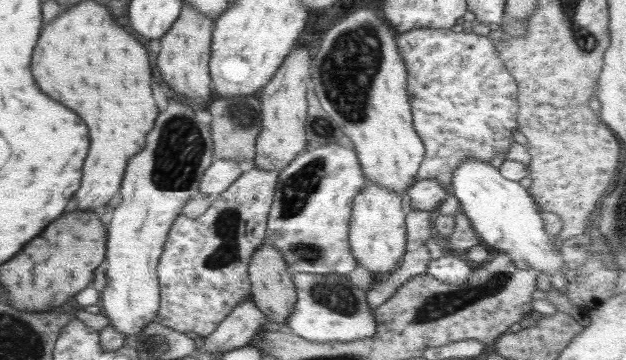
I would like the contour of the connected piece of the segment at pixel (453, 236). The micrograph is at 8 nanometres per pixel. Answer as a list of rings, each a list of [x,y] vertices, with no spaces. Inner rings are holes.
[[[461,210],[454,214],[454,220],[454,231],[448,235],[448,239],[440,238],[438,241],[446,253],[464,257],[470,248],[478,244],[484,245],[482,238],[473,229],[472,223]]]

